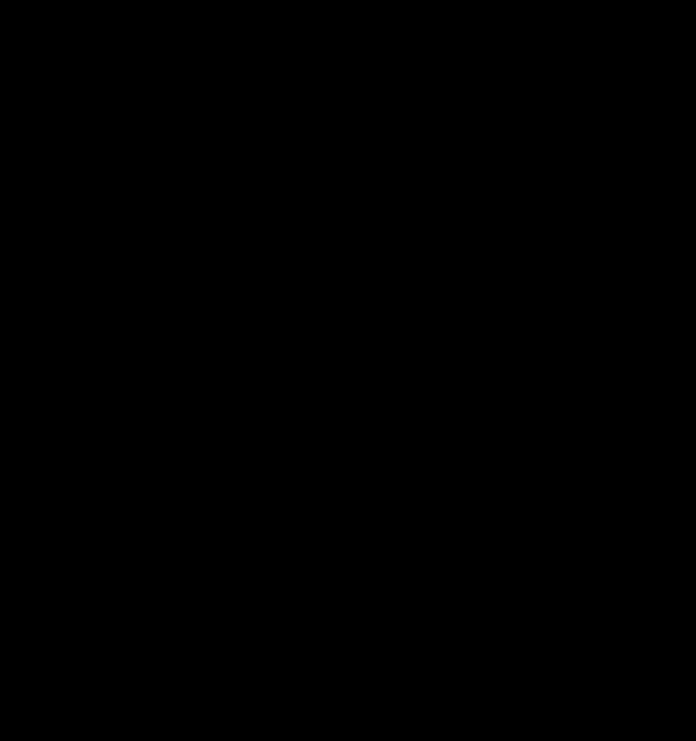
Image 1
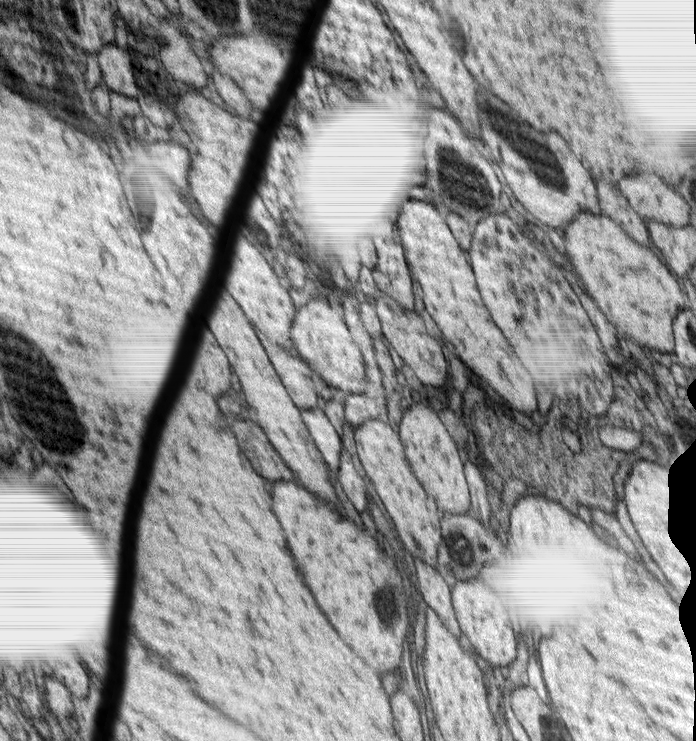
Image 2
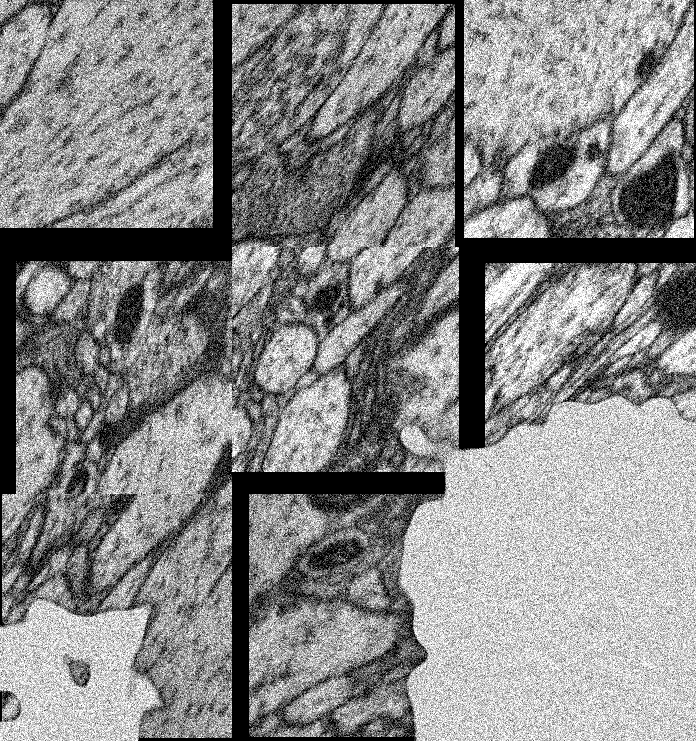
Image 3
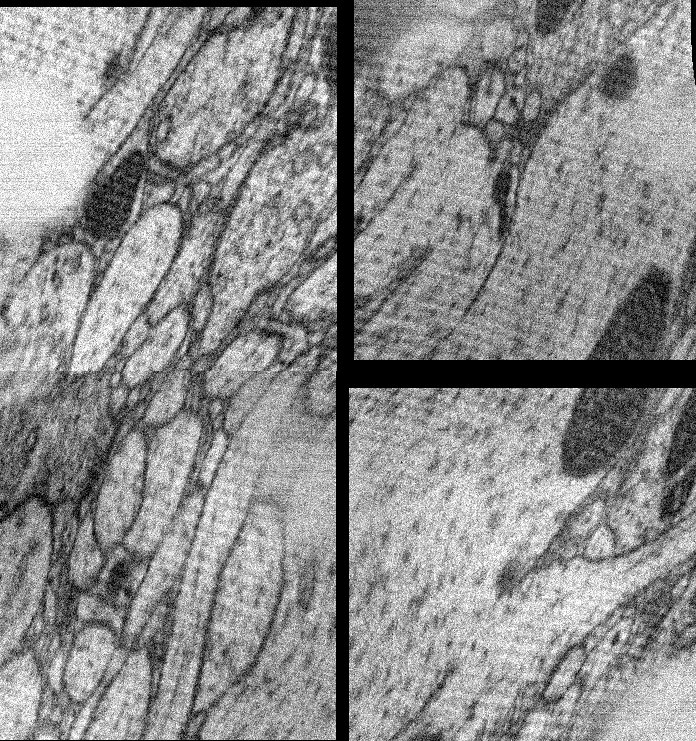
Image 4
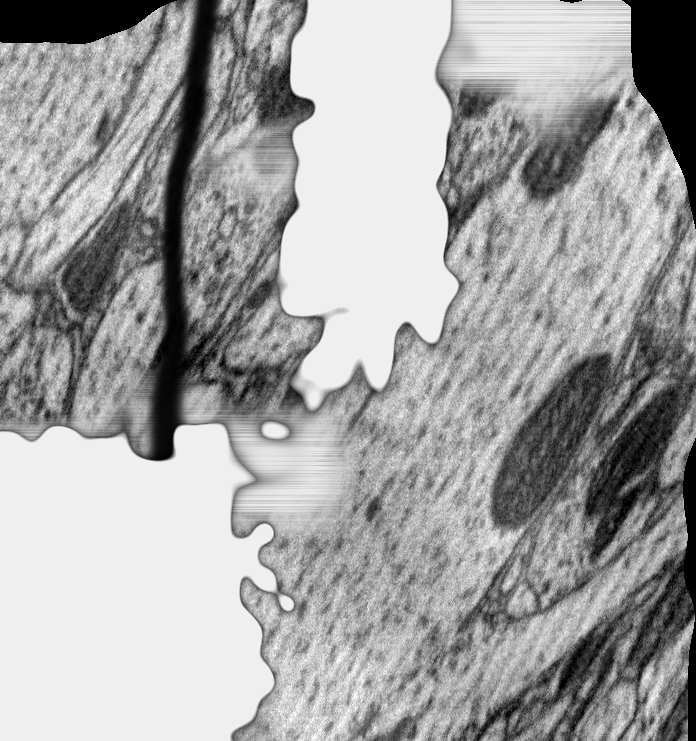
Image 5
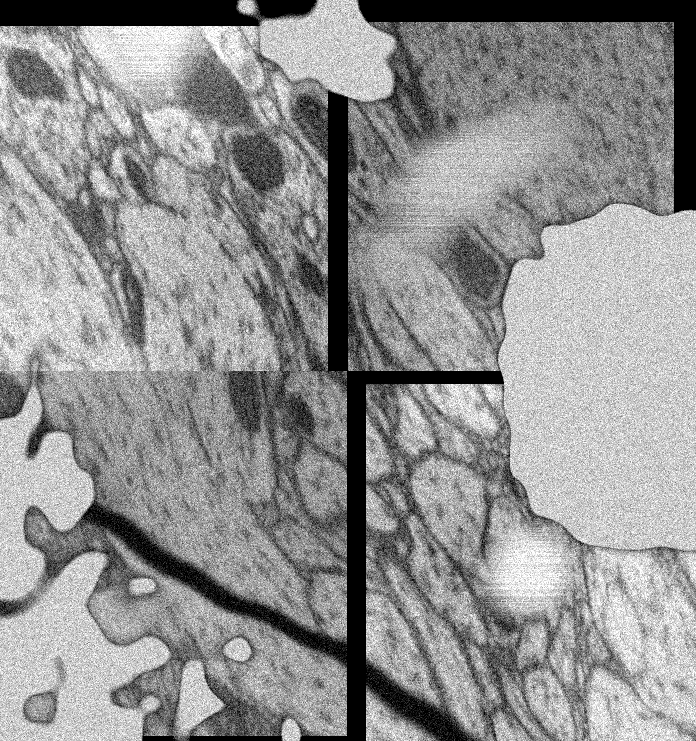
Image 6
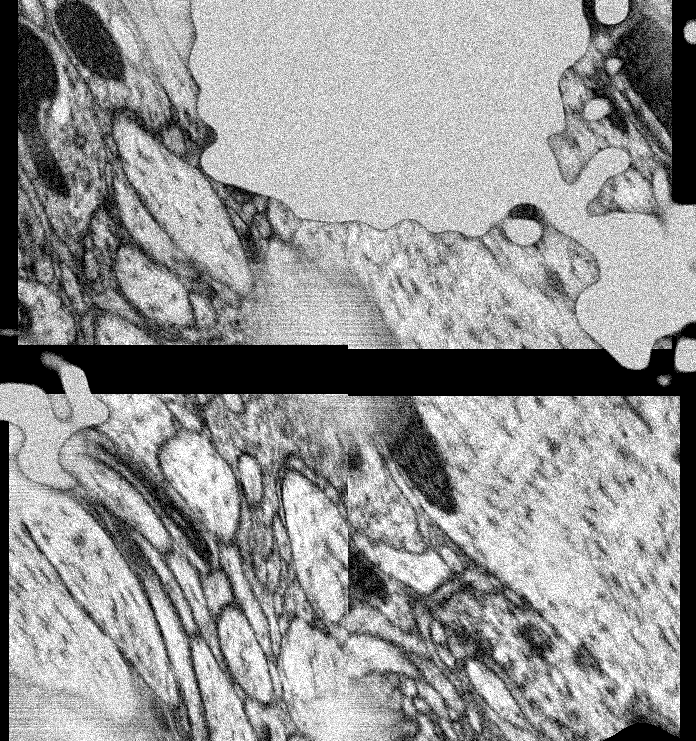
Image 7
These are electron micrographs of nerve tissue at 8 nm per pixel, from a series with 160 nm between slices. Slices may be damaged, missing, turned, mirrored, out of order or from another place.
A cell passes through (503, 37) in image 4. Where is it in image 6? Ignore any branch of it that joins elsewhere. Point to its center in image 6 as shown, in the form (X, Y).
(114, 106)

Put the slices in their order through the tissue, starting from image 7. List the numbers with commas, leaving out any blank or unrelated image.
7, 6, 5, 4, 3, 2

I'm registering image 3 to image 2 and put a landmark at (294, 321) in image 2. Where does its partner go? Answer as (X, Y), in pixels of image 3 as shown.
(77, 578)

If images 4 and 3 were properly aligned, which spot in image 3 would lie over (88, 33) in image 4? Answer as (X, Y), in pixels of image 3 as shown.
(619, 42)

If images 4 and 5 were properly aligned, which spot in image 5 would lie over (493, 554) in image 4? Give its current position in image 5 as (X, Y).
(432, 600)

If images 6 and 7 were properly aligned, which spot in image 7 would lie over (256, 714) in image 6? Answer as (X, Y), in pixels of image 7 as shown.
(657, 717)

